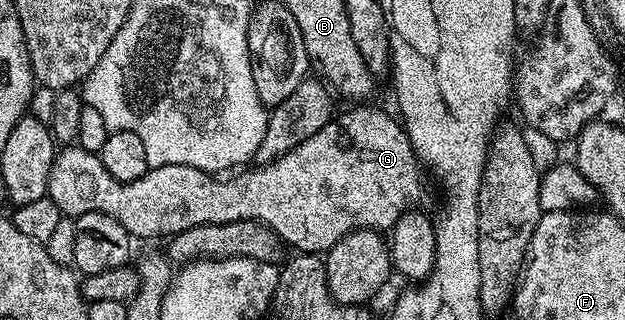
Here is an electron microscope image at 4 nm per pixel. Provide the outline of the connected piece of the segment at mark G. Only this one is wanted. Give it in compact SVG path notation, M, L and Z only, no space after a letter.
M355 105L344 115L336 114L313 137L301 141L279 159L240 170L230 177L216 177L210 171L193 169L193 165L161 165L150 168L145 177L137 177L137 181L122 183L105 169L96 152L78 145L67 145L53 161L47 198L53 200L65 217L105 213L105 217L113 217L113 221L120 223L136 240L163 241L197 225L221 225L248 219L266 225L275 232L276 240L283 242L284 239L289 246L295 247L291 249L296 252L304 255L326 253L350 231L390 232L397 219L408 208L418 208L419 202L427 195L427 183L423 180L425 168L419 162L402 122L379 107L367 106L371 105Z

